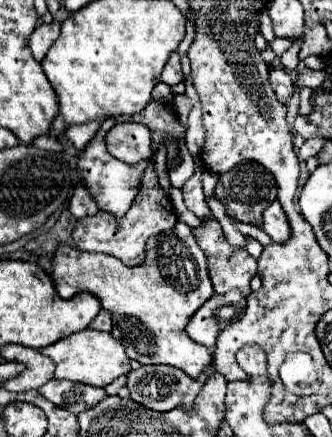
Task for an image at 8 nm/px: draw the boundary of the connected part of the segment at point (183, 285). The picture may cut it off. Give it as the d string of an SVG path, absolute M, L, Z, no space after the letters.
M178 222L172 230L166 230L150 238L146 242L146 260L134 268L124 266L114 256L82 252L66 244L58 244L50 262L52 262L52 282L56 292L62 298L72 298L82 290L88 290L98 296L102 308L114 316L114 338L126 348L128 358L138 360L140 364L176 366L184 370L190 378L196 378L212 362L212 352L206 346L188 338L184 332L184 326L194 314L194 310L198 310L214 294L214 288L210 286L210 276L206 270L206 258L202 254L202 248L196 246L192 228L186 222Z

